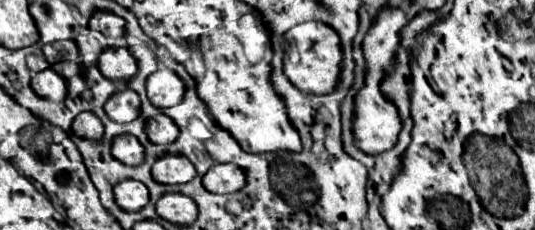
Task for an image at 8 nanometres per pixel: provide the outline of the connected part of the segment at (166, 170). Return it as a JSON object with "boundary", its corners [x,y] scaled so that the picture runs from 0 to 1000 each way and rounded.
{"boundary":[[[312,670],[286,713],[282,765],[297,800],[346,800],[368,765],[368,739],[346,678]]]}

